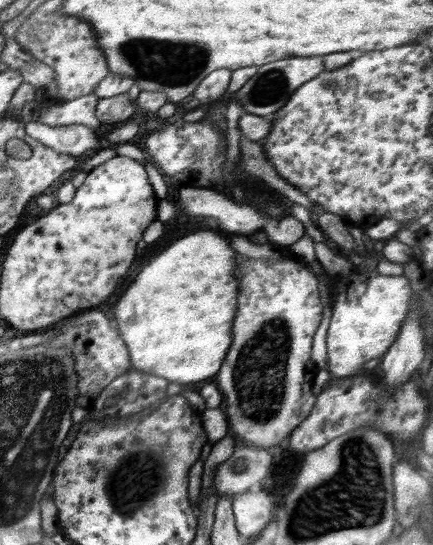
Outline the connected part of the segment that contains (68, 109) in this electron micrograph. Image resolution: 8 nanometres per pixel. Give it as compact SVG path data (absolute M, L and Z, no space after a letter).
M91 94L59 103L57 106L44 109L39 116L39 122L51 126L83 124L96 130L101 125L101 121L95 115L98 100L99 97Z

